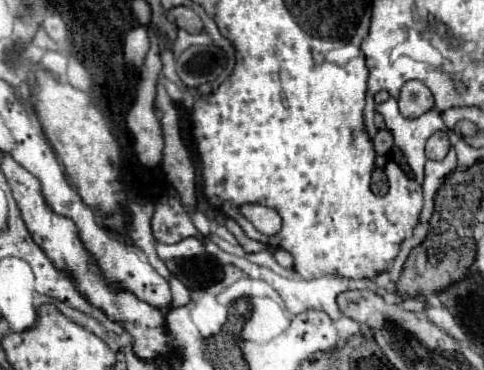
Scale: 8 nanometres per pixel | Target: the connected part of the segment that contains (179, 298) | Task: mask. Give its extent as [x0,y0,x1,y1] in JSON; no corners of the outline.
[168,275,190,307]

